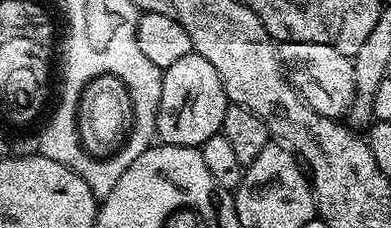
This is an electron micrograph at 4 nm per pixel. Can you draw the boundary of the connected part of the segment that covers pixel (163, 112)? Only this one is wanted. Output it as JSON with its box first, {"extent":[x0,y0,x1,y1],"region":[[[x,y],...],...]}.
{"extent":[156,53,227,148],"region":[[[191,53],[180,57],[180,61],[168,65],[162,73],[160,109],[156,117],[157,138],[162,143],[201,148],[208,137],[221,132],[227,106],[220,73],[216,73],[216,69],[199,55]]]}

